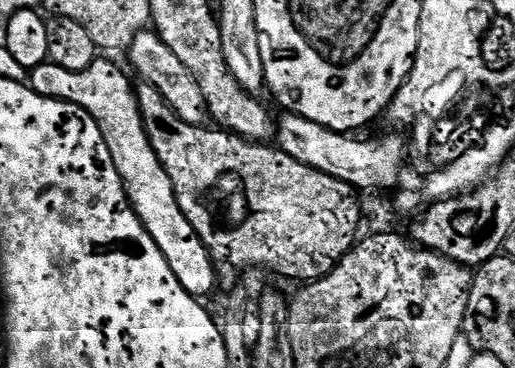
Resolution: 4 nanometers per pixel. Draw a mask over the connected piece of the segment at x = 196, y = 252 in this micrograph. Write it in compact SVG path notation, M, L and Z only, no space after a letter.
M99 58L92 66L88 66L88 70L79 72L64 70L64 66L49 62L41 64L29 73L28 84L36 94L80 106L98 123L122 179L126 197L134 207L134 213L138 215L156 246L160 246L180 286L199 298L206 298L210 291L215 291L214 264L210 260L210 251L176 202L172 182L164 166L156 158L156 150L152 150L146 128L142 124L136 88L133 83L130 85L129 78L112 61Z

